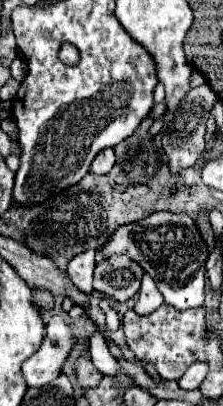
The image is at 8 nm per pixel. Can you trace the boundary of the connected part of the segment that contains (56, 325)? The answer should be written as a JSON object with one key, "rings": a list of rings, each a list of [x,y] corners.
{"rings":[[[52,317],[42,347],[22,365],[22,375],[28,387],[44,387],[54,381],[62,371],[70,345],[72,341],[66,323],[60,317]]]}

